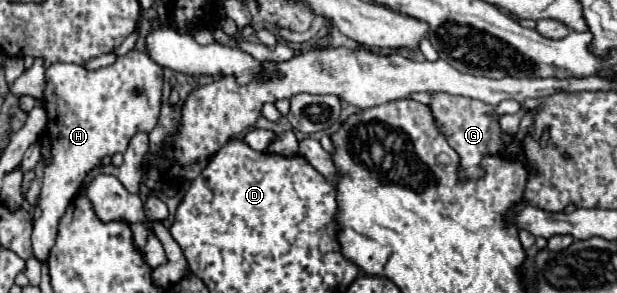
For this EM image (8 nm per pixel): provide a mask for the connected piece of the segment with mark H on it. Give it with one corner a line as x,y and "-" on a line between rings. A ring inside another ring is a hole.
136,49
96,71
68,63
54,63
46,69
44,107
48,113
46,137
52,143
52,161
46,165
42,179
42,217
34,221
32,231
32,255
38,261
48,259
48,251
56,241
58,223
76,197
86,173
98,167
104,157
124,153
136,133
150,133
154,129
162,105
162,85
162,67
152,63
144,51

